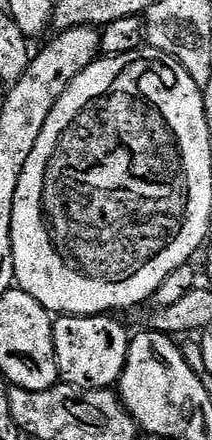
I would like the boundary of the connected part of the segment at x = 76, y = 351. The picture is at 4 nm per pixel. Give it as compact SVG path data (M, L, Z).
M67 314L58 317L52 323L53 355L57 361L57 372L62 383L78 386L80 390L103 390L112 387L120 379L122 368L125 366L125 357L129 355L131 334L109 318L112 317Z

